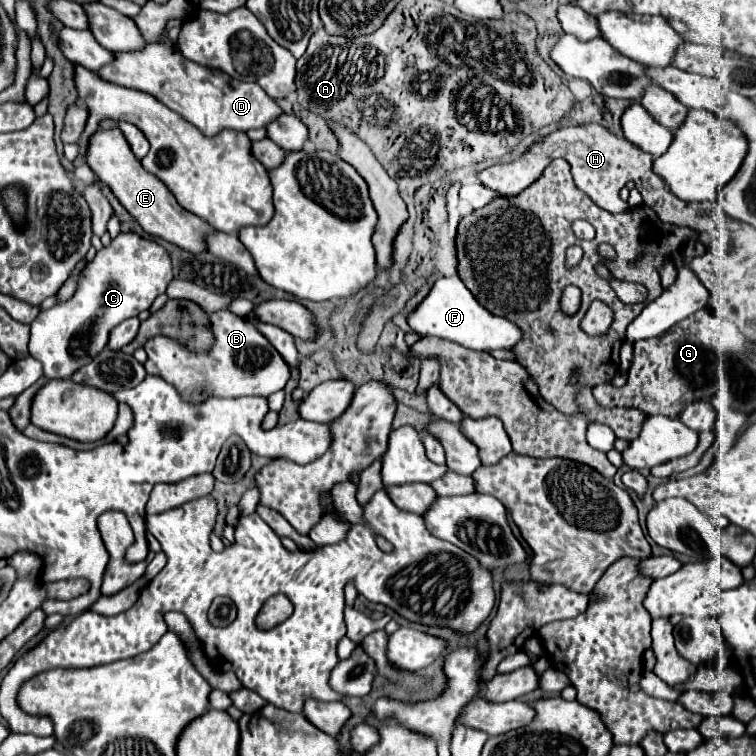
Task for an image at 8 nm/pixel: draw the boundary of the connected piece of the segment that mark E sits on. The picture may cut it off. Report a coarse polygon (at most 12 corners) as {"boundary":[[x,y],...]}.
{"boundary":[[97,130],[85,158],[147,234],[189,252],[213,228],[183,210],[131,152]]}

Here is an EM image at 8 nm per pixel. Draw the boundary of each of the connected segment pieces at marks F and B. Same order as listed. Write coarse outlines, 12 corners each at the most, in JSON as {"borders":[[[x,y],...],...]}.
{"borders":[[[459,276],[437,278],[409,312],[421,336],[509,350],[515,324],[483,310]],[[217,310],[213,346],[143,346],[147,374],[183,400],[271,396],[285,360],[247,320]]]}

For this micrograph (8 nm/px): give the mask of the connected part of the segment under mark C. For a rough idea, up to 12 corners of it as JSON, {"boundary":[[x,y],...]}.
{"boundary":[[121,232],[75,296],[31,322],[29,354],[71,378],[171,280],[163,246]]}

